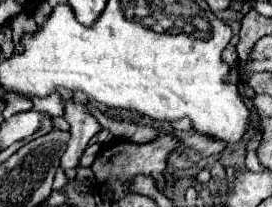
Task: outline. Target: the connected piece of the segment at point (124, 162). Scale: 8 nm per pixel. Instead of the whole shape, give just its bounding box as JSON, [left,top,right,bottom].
[92,135,178,189]

